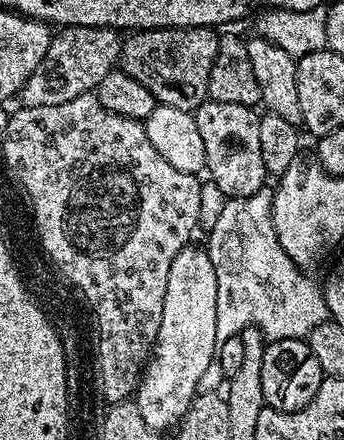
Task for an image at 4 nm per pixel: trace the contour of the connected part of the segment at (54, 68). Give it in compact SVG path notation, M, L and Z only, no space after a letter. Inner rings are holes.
M64 26L53 35L46 50L46 58L38 62L34 74L21 86L18 100L25 108L30 106L58 106L92 92L117 67L122 36L117 29L98 26Z

